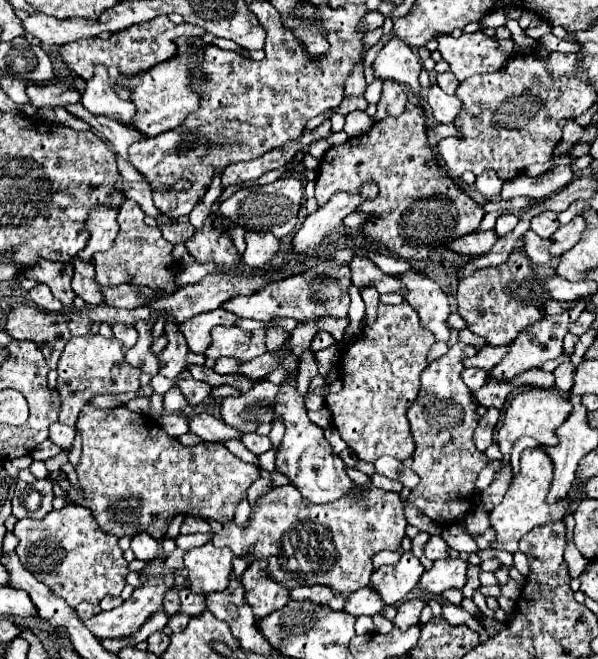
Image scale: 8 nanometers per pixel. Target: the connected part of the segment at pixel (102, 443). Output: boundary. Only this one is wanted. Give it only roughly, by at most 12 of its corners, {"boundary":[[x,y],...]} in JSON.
{"boundary":[[87,403],[81,495],[101,531],[225,523],[259,479],[125,405]]}

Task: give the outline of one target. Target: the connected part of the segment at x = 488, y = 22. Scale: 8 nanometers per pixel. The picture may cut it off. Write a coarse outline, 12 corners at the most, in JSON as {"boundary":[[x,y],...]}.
{"boundary":[[505,9],[489,13],[481,21],[481,29],[497,29],[505,25]]}

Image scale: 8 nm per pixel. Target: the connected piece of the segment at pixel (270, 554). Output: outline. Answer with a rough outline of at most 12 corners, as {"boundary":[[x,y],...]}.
{"boundary":[[291,483],[213,545],[267,561],[285,589],[369,585],[397,551],[399,493],[358,485],[315,505]]}

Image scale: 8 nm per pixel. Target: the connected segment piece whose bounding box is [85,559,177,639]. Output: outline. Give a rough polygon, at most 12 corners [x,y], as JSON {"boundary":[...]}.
{"boundary":[[153,559],[139,573],[143,587],[121,607],[87,619],[99,639],[139,631],[163,611],[177,571]]}

